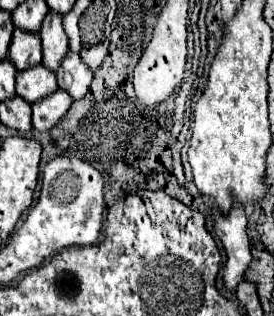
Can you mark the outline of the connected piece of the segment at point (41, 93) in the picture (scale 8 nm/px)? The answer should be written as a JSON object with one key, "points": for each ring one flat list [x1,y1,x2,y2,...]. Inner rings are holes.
{"points":[[36,65,36,69,26,69,24,73,18,73,16,77,16,93,30,105,48,97,56,91,56,75,48,69,42,69,42,65]]}

